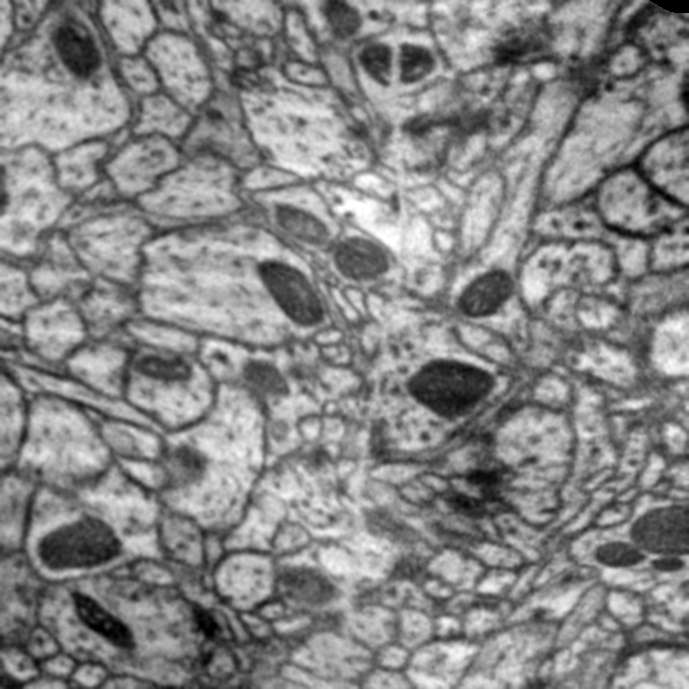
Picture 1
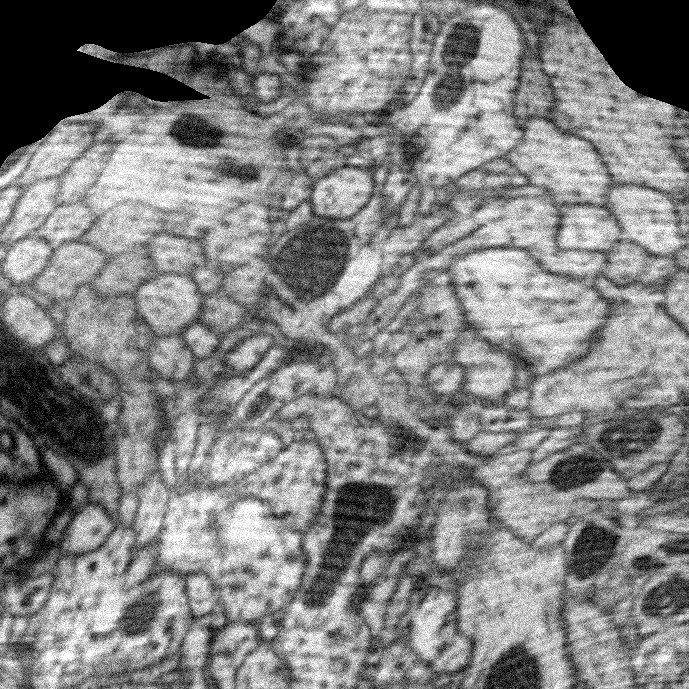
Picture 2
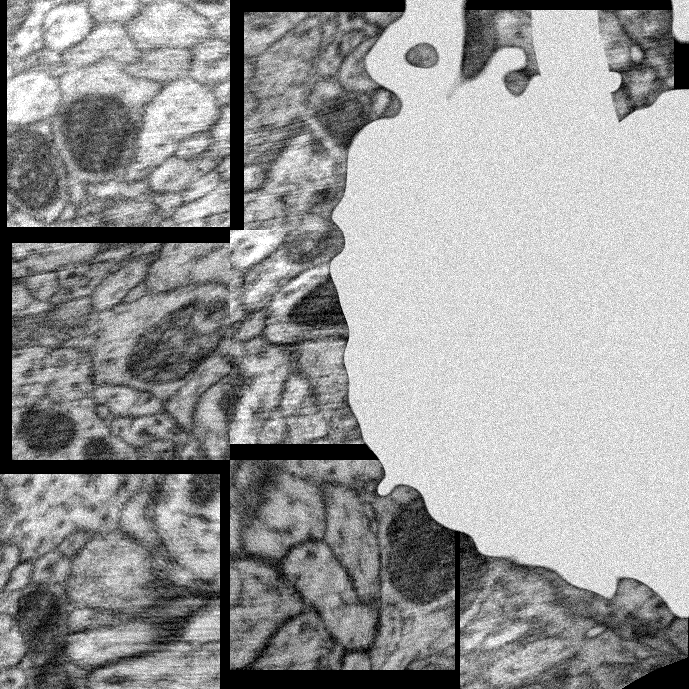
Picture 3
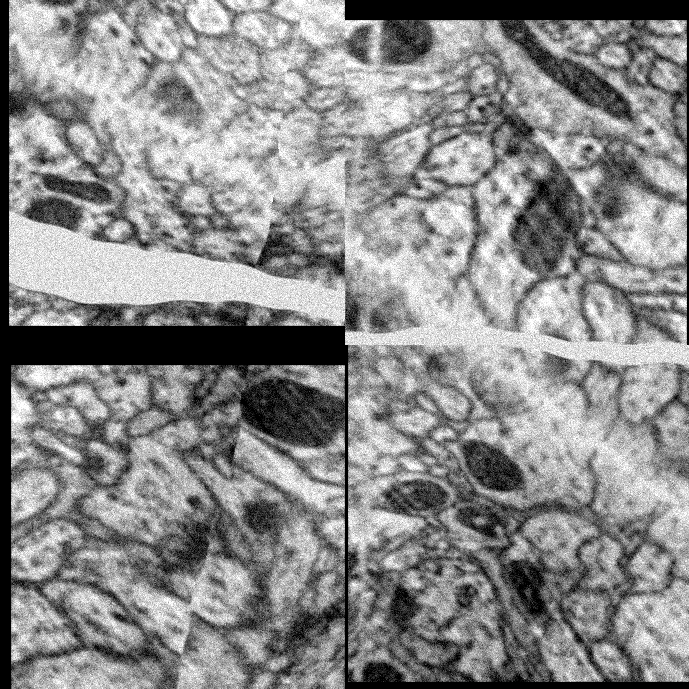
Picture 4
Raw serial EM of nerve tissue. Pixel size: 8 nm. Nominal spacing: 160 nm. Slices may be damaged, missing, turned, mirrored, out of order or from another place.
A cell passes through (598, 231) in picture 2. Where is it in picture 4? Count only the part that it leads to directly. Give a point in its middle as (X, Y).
(613, 322)

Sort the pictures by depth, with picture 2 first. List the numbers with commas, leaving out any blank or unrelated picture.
2, 1, 4, 3

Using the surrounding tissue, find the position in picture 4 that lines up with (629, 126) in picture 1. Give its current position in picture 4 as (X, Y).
(104, 675)

